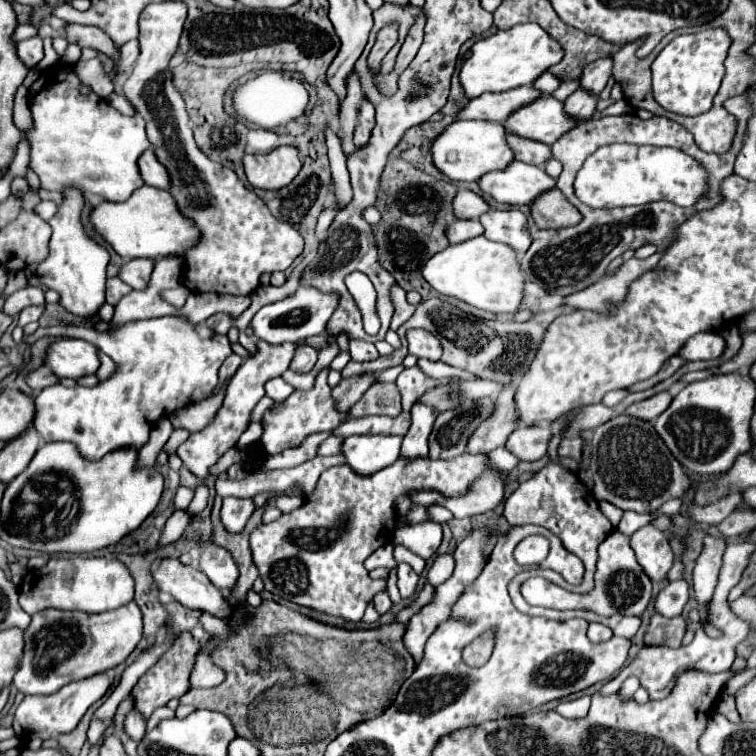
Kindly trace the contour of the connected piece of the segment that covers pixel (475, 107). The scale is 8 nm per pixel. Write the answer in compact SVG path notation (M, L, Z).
M531 85L503 93L483 93L481 97L469 99L467 105L461 107L461 111L457 113L457 119L485 119L501 123L509 117L509 113L513 113L521 105L527 105L539 95L541 93Z

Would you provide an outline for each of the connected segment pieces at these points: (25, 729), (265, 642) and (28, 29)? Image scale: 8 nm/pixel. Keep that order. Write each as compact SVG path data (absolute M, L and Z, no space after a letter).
M99 673L95 677L73 681L73 683L61 687L57 693L51 693L51 695L25 695L23 701L17 705L17 711L13 717L13 729L15 729L17 739L21 739L21 737L49 739L53 735L73 731L77 727L79 719L83 717L83 713L95 701L99 701L107 693L109 687L111 687L109 673Z
M273 599L261 601L261 605L251 607L249 613L251 617L229 633L223 631L221 617L209 613L199 617L207 633L207 639L201 641L201 649L205 649L205 643L217 641L211 651L211 661L221 667L227 677L213 689L191 689L179 701L197 709L221 711L231 717L237 735L249 739L253 745L287 745L287 749L301 749L301 753L307 753L307 745L327 749L341 731L381 715L395 701L397 691L409 675L407 671L415 669L411 655L403 647L403 625L391 623L375 629L343 629L315 621Z
M20 24L16 27L14 31L14 42L22 41L25 39L29 39L35 35L37 35L37 28L34 26L27 24Z

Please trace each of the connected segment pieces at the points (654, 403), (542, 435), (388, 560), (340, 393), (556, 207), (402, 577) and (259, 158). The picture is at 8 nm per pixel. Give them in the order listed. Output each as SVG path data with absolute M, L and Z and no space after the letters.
M661 391L645 401L639 401L639 403L633 403L625 413L631 415L631 417L639 417L639 419L645 419L645 421L653 421L657 419L671 403L671 393L669 391Z
M549 423L517 427L507 439L507 451L511 451L519 461L537 461L547 455L547 441L551 439Z
M387 544L386 546L377 549L365 560L365 568L368 571L372 571L377 567L386 567L389 569L396 568L398 563L394 559L393 549L393 544Z
M363 373L363 375L353 375L347 379L341 379L339 385L333 389L333 397L339 403L339 409L349 409L363 397L363 393L375 383L377 373Z
M559 189L541 193L531 203L531 217L539 229L559 229L579 223L579 211L565 199Z
M399 563L397 571L399 571L397 587L399 587L399 591L401 591L401 597L407 599L407 597L411 597L411 595L415 593L415 587L417 587L419 575L417 575L417 573L411 569L411 565L407 565L407 563Z
M277 147L267 155L245 155L243 167L251 187L281 189L299 173L301 161L295 147Z

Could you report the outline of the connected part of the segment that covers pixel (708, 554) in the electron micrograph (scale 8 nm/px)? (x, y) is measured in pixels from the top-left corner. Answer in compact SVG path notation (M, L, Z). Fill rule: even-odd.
M711 535L705 539L705 549L699 555L695 571L693 571L693 589L695 589L695 597L699 603L711 601L715 581L717 581L717 575L721 569L723 549L725 549L723 541L719 541Z

